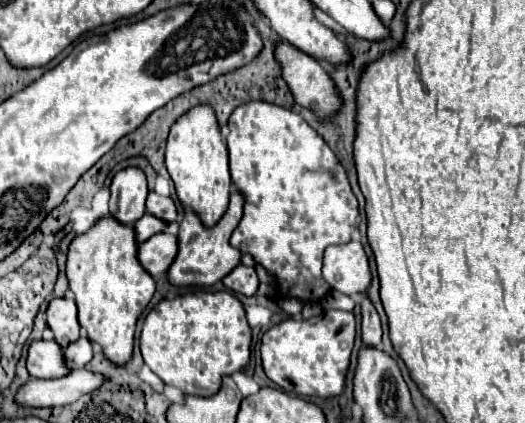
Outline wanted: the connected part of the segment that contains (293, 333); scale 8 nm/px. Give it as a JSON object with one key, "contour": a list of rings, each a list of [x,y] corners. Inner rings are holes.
{"contour":[[[326,311],[312,319],[286,319],[286,323],[274,325],[262,337],[260,357],[264,373],[286,393],[304,397],[336,397],[344,391],[354,337],[354,315],[348,311]]]}

